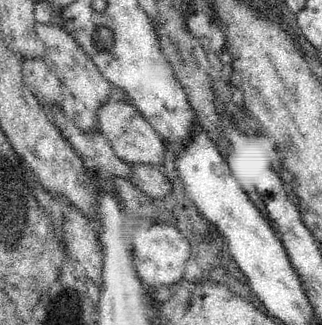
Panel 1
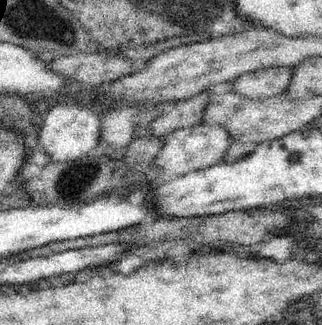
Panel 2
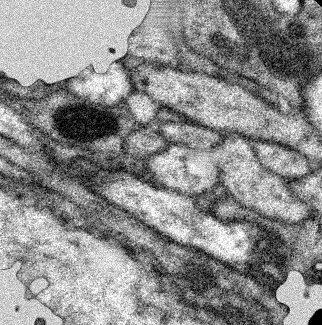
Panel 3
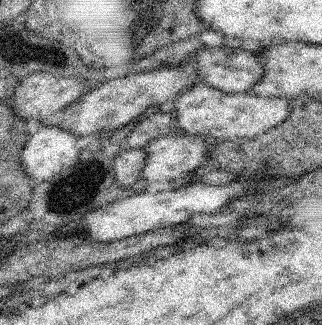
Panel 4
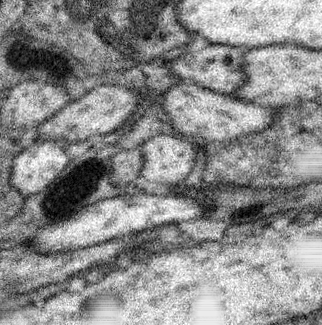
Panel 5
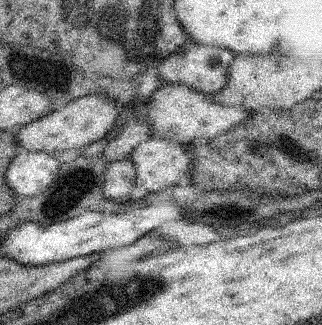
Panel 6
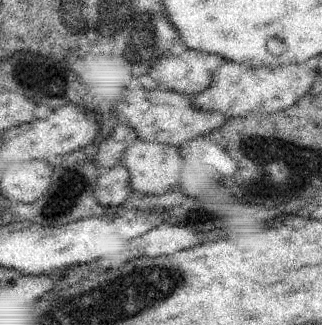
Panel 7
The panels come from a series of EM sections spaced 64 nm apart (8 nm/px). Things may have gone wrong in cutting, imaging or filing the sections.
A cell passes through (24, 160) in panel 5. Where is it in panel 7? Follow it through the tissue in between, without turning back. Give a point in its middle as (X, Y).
(23, 182)

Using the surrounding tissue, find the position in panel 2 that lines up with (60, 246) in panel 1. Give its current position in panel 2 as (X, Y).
(119, 39)

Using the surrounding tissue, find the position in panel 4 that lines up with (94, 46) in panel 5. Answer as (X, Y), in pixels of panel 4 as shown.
(97, 45)

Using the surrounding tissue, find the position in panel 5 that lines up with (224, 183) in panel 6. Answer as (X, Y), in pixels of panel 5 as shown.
(225, 187)

